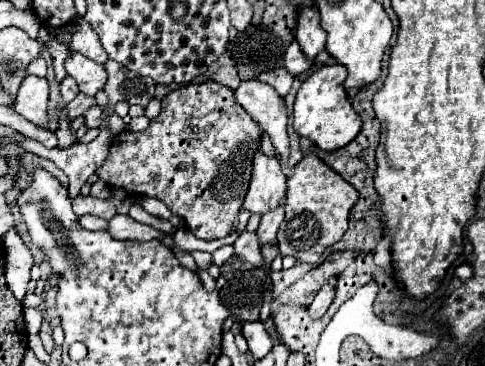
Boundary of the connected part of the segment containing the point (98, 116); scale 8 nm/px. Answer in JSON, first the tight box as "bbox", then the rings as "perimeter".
{"bbox":[83,104,105,128],"perimeter":[[[95,104],[95,106],[91,106],[89,110],[85,110],[83,118],[85,118],[87,128],[99,128],[101,122],[103,122],[103,118],[105,118],[105,114],[103,114],[103,108]]]}

